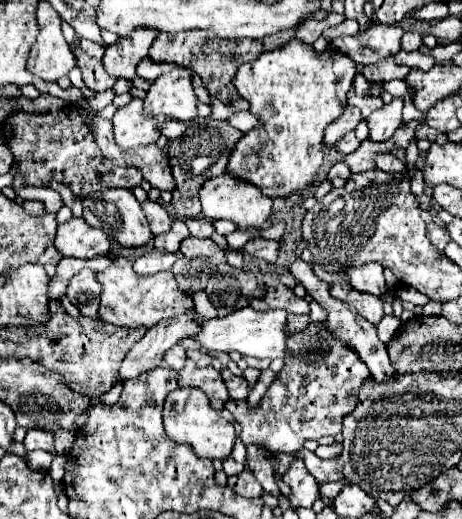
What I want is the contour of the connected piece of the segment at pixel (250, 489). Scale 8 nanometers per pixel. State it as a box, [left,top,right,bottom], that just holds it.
[228,470,264,498]

